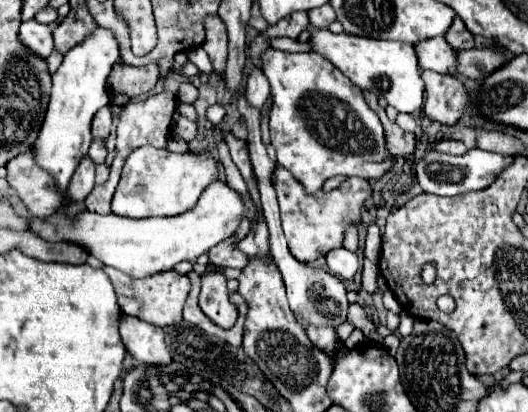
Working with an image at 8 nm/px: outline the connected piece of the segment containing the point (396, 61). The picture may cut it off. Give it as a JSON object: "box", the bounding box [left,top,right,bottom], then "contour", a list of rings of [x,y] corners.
{"box":[311,29,425,113],"contour":[[[327,29],[313,31],[311,43],[315,53],[327,57],[357,87],[369,89],[377,97],[385,97],[387,103],[399,113],[415,113],[423,107],[425,83],[421,79],[421,67],[417,63],[417,53],[413,45],[401,41],[377,41],[367,37],[355,37],[349,33],[335,35]]]}

